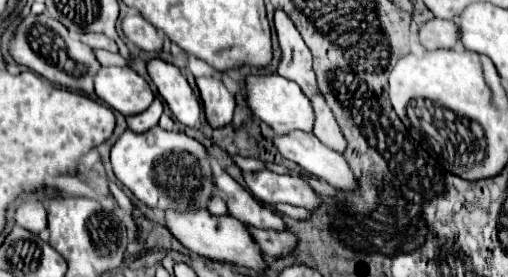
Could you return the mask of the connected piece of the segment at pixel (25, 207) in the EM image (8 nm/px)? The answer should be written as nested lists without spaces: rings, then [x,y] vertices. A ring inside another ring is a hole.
[[[28,200],[20,204],[20,208],[16,208],[16,222],[34,234],[40,234],[46,228],[44,204],[40,200]]]

